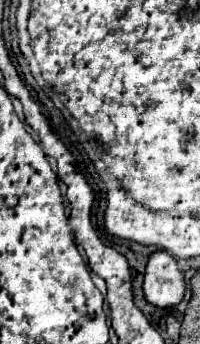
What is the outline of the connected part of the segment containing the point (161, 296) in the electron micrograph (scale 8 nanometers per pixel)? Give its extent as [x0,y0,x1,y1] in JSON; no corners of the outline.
[144,250,184,308]

